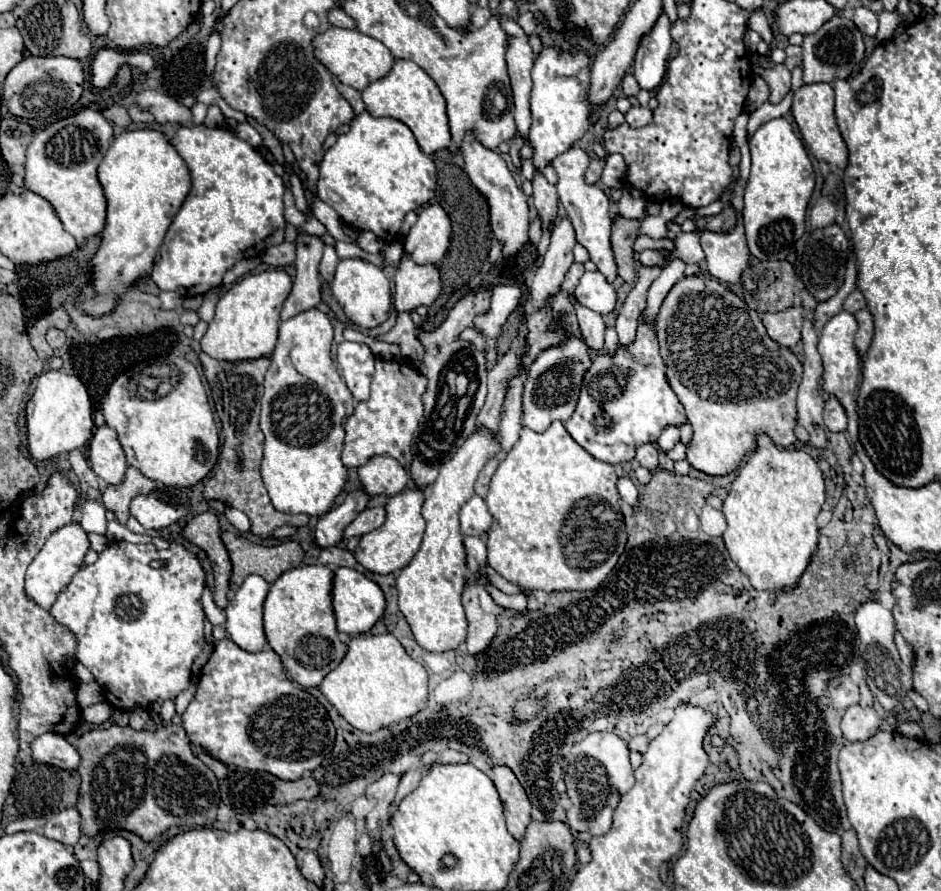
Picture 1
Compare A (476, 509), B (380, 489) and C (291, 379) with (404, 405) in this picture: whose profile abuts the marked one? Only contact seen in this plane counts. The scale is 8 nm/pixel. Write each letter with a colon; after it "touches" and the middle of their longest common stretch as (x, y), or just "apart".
A: apart
B: touches (387, 456)
C: touches (344, 437)

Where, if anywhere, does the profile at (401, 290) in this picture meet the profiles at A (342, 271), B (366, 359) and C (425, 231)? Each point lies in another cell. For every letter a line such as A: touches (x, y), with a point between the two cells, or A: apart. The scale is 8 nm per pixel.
A: touches (391, 295)
B: apart
C: touches (419, 262)

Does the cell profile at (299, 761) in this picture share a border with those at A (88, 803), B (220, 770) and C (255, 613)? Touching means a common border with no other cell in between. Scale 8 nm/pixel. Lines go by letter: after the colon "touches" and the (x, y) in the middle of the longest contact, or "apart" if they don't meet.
A: touches (185, 733)
B: touches (217, 759)
C: touches (244, 649)

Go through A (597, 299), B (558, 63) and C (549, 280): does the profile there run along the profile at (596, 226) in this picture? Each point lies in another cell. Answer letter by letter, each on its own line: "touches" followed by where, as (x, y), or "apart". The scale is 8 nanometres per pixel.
A: touches (605, 277)
B: touches (562, 153)
C: touches (572, 227)

